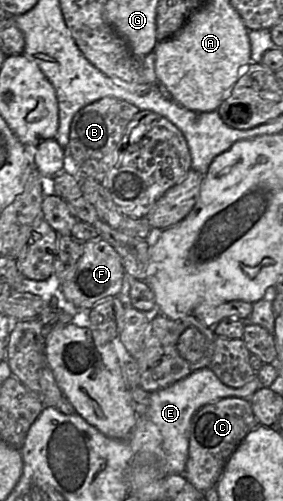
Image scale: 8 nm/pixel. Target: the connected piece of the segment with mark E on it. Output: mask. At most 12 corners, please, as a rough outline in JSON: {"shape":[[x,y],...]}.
{"shape":[[210,367],[154,391],[133,429],[133,452],[156,453],[183,474],[192,418],[226,397],[262,388],[225,385]]}

